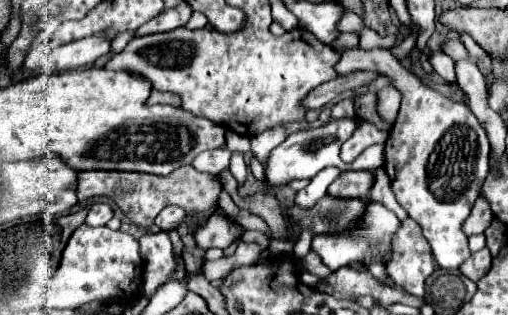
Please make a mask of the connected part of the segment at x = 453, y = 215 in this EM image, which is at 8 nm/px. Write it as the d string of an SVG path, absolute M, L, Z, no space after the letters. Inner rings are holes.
M351 47L343 49L339 57L335 65L337 75L349 75L361 69L381 71L391 77L395 87L403 93L399 115L385 143L385 171L391 179L397 203L423 227L423 235L439 267L457 269L471 255L461 225L469 217L489 171L489 139L483 125L467 105L453 103L439 91L423 85L413 73L403 69L385 47ZM435 149L441 149L441 157L437 155L437 161L431 165L429 155Z

